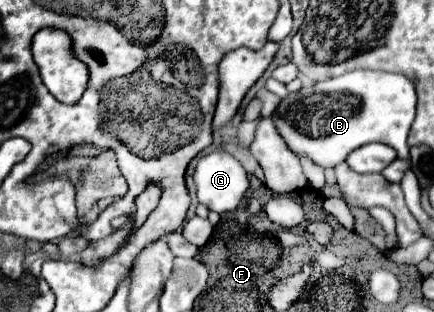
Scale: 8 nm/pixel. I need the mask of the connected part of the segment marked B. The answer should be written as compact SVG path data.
M353 70L339 78L331 78L315 86L301 88L295 94L289 94L273 114L273 122L277 124L277 130L281 132L281 136L285 138L287 146L293 152L305 154L323 168L329 168L345 162L349 152L371 142L393 146L399 158L407 158L409 156L407 134L415 120L415 106L417 106L417 92L407 76L383 70Z

